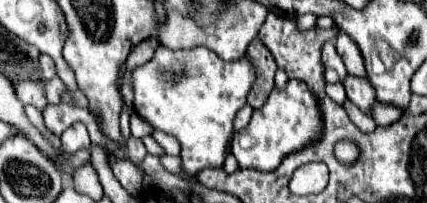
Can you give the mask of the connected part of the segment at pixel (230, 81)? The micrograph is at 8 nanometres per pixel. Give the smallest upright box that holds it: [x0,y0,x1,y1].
[131,46,253,176]

